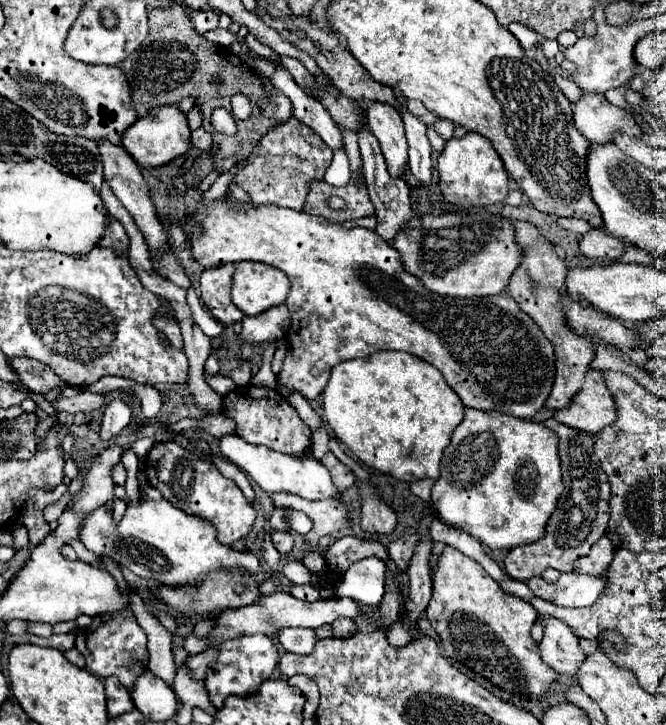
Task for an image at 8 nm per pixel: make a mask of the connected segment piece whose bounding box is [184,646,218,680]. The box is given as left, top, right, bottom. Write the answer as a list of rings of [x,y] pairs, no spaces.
[[[212,646],[212,648],[210,648],[208,652],[204,652],[204,654],[188,656],[186,662],[184,662],[184,666],[188,668],[188,672],[192,674],[194,680],[204,680],[204,676],[206,676],[206,668],[216,660],[216,656],[218,656],[218,652],[216,652],[216,648]]]

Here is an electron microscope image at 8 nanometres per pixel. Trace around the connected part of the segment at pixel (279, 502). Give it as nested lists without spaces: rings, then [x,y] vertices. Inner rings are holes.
[[[270,494],[270,498],[276,506],[290,506],[294,510],[306,512],[312,518],[314,528],[310,534],[304,536],[304,542],[308,548],[314,548],[322,536],[338,532],[338,530],[350,526],[350,522],[352,522],[350,512],[338,498],[322,500],[322,502],[304,500],[296,494]],[[320,504],[322,504],[322,508],[320,508]]]

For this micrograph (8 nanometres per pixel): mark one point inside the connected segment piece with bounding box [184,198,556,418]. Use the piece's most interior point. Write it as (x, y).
(350, 296)

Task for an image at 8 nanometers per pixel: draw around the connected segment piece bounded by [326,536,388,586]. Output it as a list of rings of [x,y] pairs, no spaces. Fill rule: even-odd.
[[[340,538],[336,540],[328,554],[326,554],[326,564],[328,564],[328,578],[326,586],[330,586],[334,580],[338,580],[350,564],[368,558],[368,556],[378,556],[380,560],[388,562],[388,554],[380,542],[370,542],[370,540],[360,540],[360,538]]]

